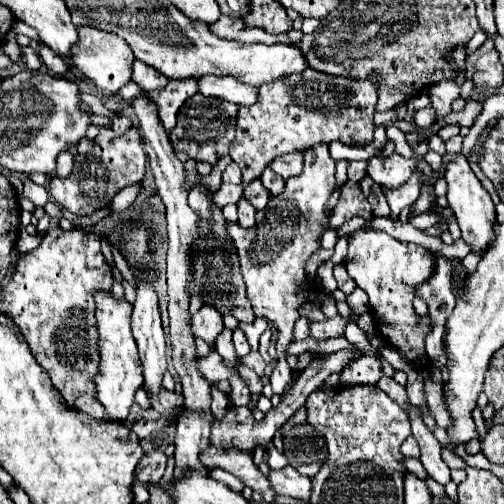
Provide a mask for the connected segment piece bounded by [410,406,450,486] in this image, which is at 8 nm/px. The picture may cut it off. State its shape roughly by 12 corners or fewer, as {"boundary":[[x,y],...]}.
{"boundary":[[410,408],[412,436],[420,462],[438,484],[450,482],[440,442],[424,426],[418,408]]}

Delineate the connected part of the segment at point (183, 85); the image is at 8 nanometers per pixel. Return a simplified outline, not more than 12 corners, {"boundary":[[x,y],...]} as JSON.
{"boundary":[[170,80],[148,94],[166,132],[178,110],[196,92],[196,80]]}

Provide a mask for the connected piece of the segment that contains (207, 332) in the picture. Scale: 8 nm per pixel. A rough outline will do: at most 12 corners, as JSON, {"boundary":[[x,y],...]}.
{"boundary":[[204,304],[192,316],[194,336],[214,344],[224,330],[218,308]]}

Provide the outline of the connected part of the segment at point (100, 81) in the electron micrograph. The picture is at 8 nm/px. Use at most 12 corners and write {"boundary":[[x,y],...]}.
{"boundary":[[78,28],[70,60],[104,94],[132,78],[116,34]]}

